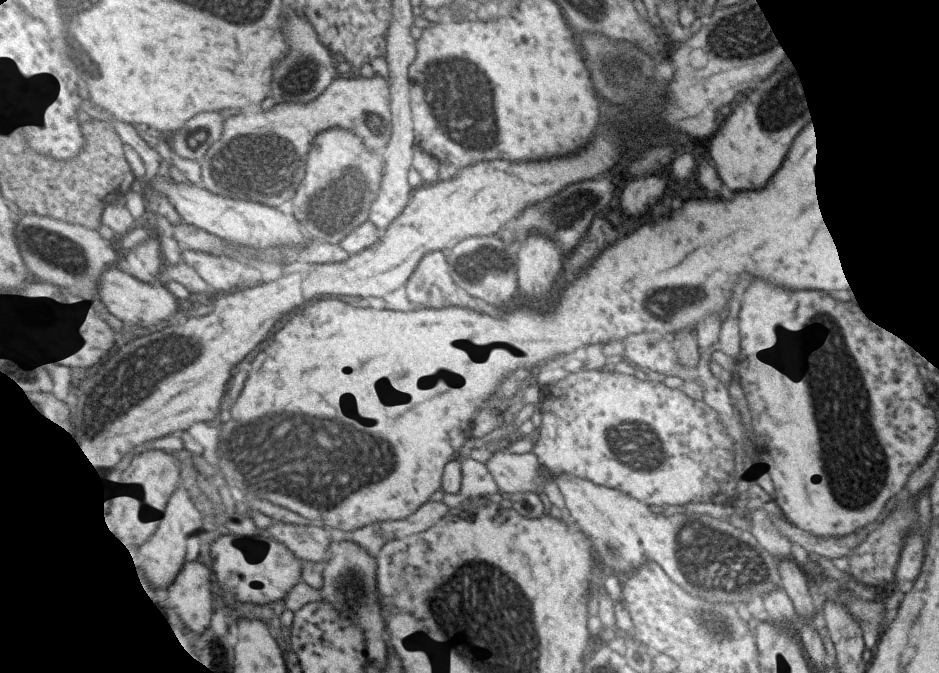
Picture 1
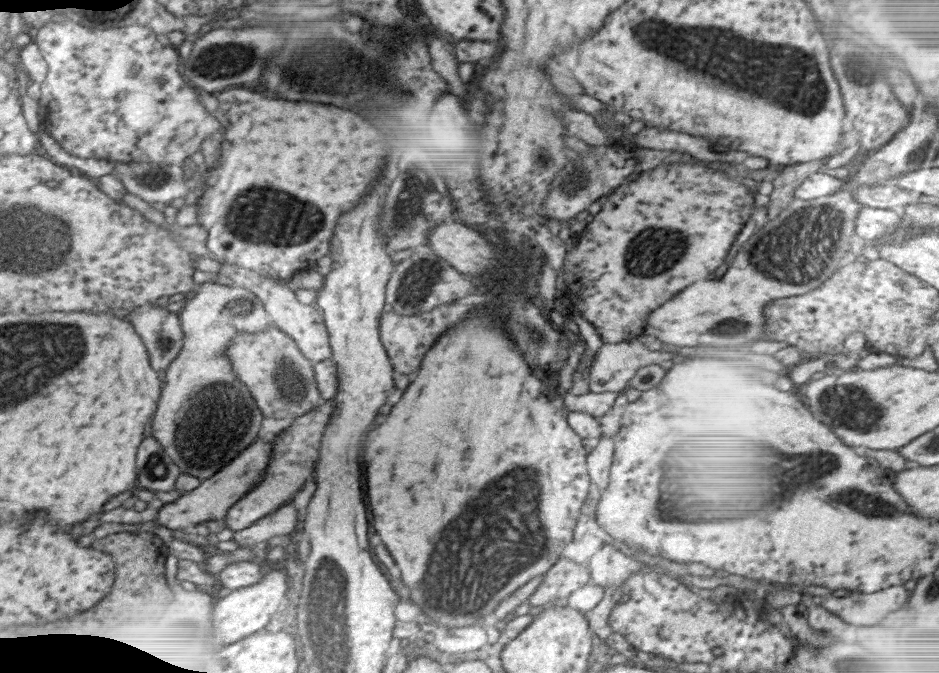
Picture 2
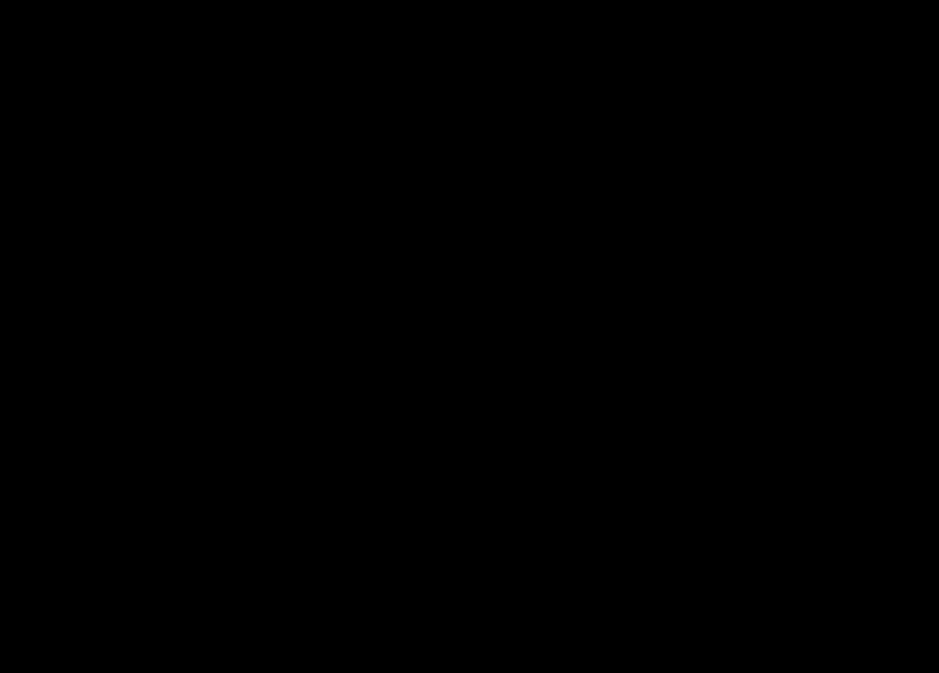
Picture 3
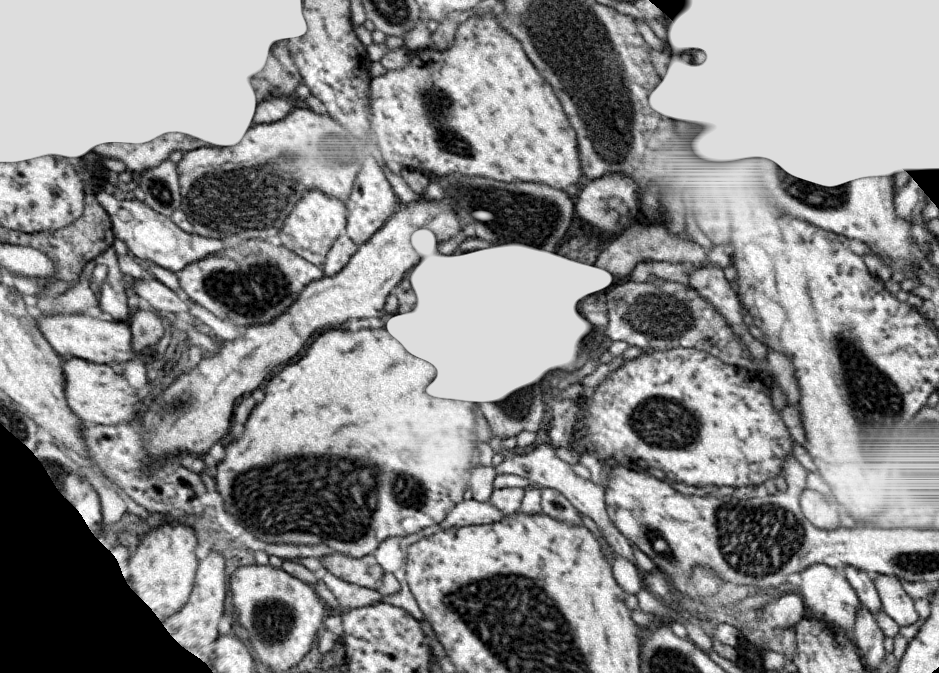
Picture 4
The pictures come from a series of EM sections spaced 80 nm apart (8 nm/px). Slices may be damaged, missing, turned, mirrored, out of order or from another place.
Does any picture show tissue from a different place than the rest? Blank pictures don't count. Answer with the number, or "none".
none

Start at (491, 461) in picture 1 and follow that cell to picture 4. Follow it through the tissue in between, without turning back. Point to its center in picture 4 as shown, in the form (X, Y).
(541, 466)

